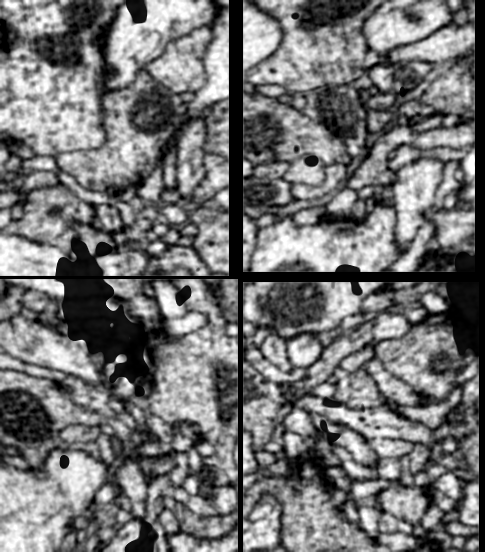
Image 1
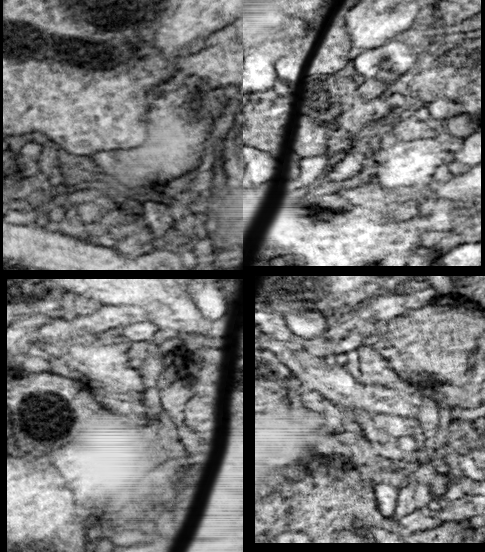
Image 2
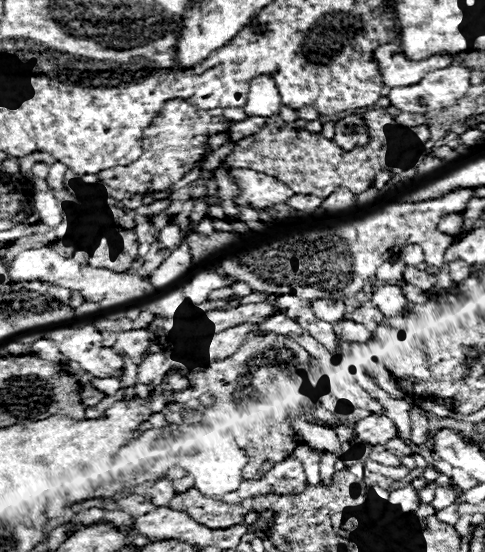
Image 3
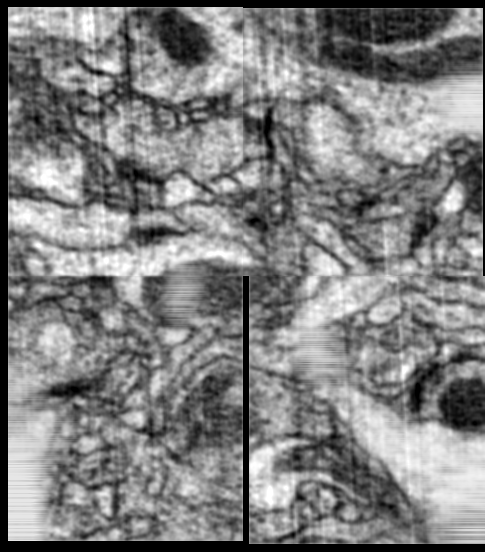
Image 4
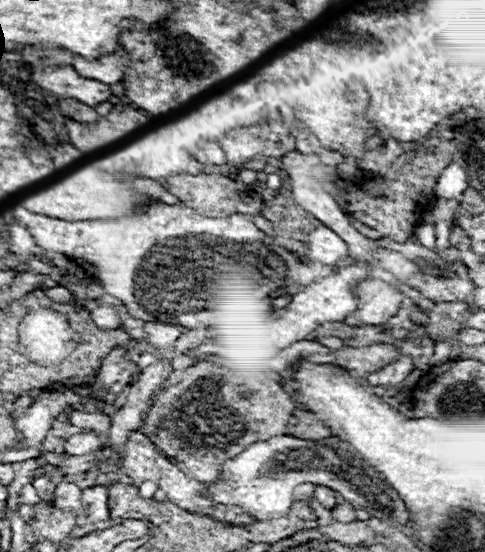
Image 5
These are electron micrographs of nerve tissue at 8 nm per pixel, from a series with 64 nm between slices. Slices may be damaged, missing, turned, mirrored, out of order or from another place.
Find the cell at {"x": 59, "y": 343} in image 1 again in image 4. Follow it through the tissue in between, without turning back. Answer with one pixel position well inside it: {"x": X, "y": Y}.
{"x": 405, "y": 364}

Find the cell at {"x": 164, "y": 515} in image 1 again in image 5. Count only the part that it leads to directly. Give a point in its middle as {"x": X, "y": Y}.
{"x": 327, "y": 496}

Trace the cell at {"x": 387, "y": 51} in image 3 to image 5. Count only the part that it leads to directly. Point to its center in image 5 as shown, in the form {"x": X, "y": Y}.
{"x": 110, "y": 70}

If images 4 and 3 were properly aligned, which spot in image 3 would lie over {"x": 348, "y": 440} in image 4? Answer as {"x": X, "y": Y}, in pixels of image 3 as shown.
{"x": 153, "y": 430}

